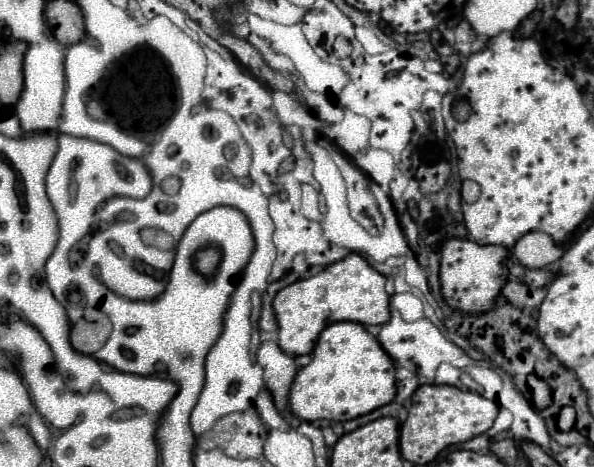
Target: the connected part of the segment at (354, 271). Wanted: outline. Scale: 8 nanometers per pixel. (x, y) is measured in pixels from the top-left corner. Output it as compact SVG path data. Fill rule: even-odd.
M349 254L343 260L337 260L323 268L317 276L293 282L285 286L283 290L277 292L273 300L273 310L279 326L279 346L285 354L289 356L299 356L299 354L311 354L315 348L315 342L319 338L319 332L327 328L331 322L339 320L349 320L357 324L385 324L389 320L389 296L385 292L385 276L379 274L375 268L367 264L365 258L359 254Z

